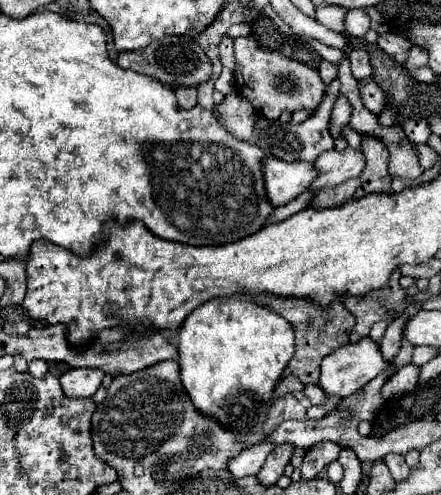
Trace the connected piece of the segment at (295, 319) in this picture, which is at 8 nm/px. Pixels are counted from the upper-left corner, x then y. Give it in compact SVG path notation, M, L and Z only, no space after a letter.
M260 295L260 297L254 297L254 301L268 305L272 311L282 315L294 327L296 353L288 364L289 371L304 385L318 385L320 383L318 377L320 377L322 359L348 343L350 331L354 329L354 323L356 323L352 313L340 301L336 301L328 311L322 311L318 305L314 305L308 299L286 299L286 297Z

